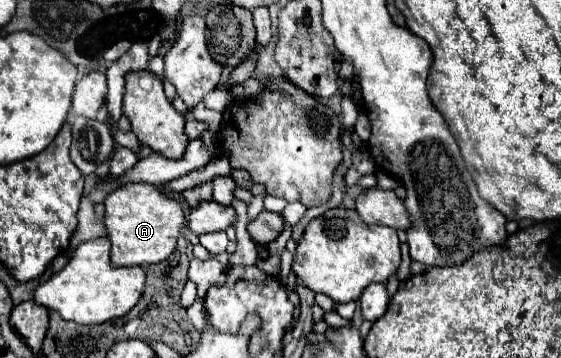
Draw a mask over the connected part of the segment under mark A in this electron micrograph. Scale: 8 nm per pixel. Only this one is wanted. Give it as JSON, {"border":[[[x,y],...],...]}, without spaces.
{"border":[[[138,182],[138,184],[124,184],[110,192],[104,200],[106,216],[104,224],[108,230],[108,238],[112,242],[110,260],[112,266],[150,266],[166,260],[174,246],[176,238],[180,236],[186,216],[182,206],[176,200],[170,200],[160,192],[156,186]]]}

